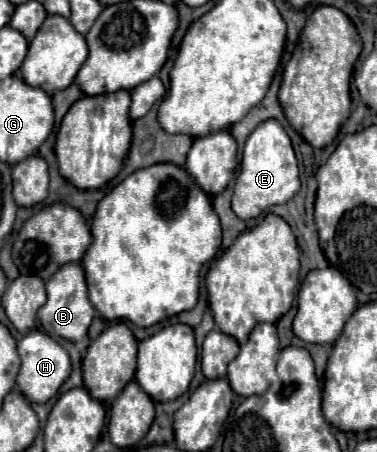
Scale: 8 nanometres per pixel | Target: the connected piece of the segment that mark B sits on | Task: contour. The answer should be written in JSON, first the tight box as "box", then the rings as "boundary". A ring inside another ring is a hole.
{"box":[39,263,93,341],"boundary":[[[67,263],[63,265],[47,283],[47,303],[39,309],[39,321],[47,335],[51,337],[63,337],[69,341],[81,341],[87,337],[87,329],[93,319],[93,305],[87,295],[87,283],[85,273],[79,263]]]}

